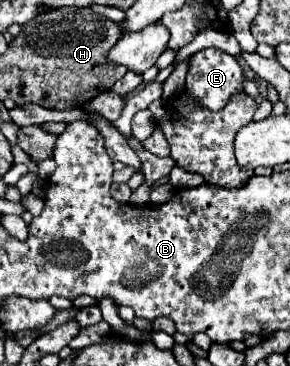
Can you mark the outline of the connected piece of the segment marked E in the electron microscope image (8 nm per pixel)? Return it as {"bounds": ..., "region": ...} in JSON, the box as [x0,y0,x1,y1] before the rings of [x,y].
{"bounds":[184,48,248,112],"region":[[[206,48],[190,56],[188,60],[188,74],[186,74],[186,88],[184,88],[184,102],[192,104],[196,108],[206,108],[212,112],[222,110],[236,94],[244,92],[244,82],[248,78],[244,76],[242,66],[238,60],[226,52],[220,52],[218,48]]]}

